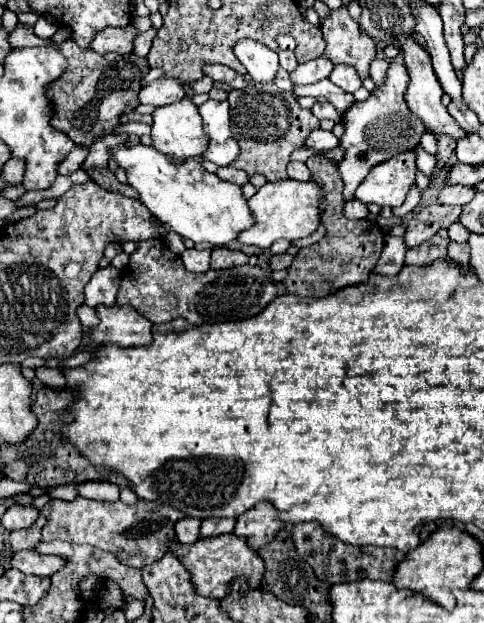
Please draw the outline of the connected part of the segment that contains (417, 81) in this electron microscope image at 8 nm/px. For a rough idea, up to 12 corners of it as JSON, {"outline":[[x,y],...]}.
{"outline":[[398,36],[410,82],[404,100],[426,128],[460,140],[466,132],[442,106],[428,52]]}

